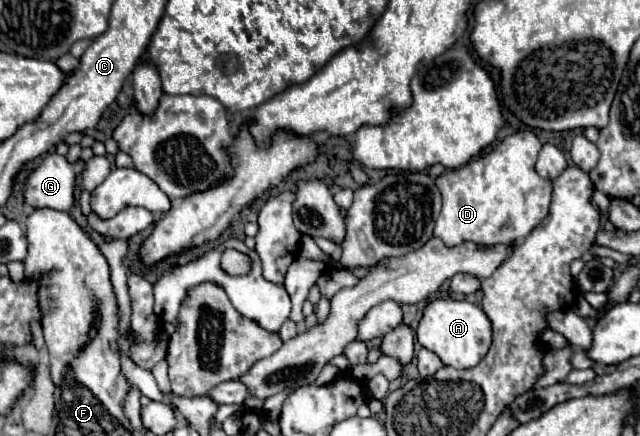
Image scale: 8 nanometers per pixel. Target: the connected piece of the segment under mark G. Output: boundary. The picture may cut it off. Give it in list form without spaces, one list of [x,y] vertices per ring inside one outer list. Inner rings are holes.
[[[48,153],[28,177],[24,191],[26,203],[32,207],[70,211],[74,207],[74,187],[80,183],[82,171],[82,161],[70,163],[64,155]]]

